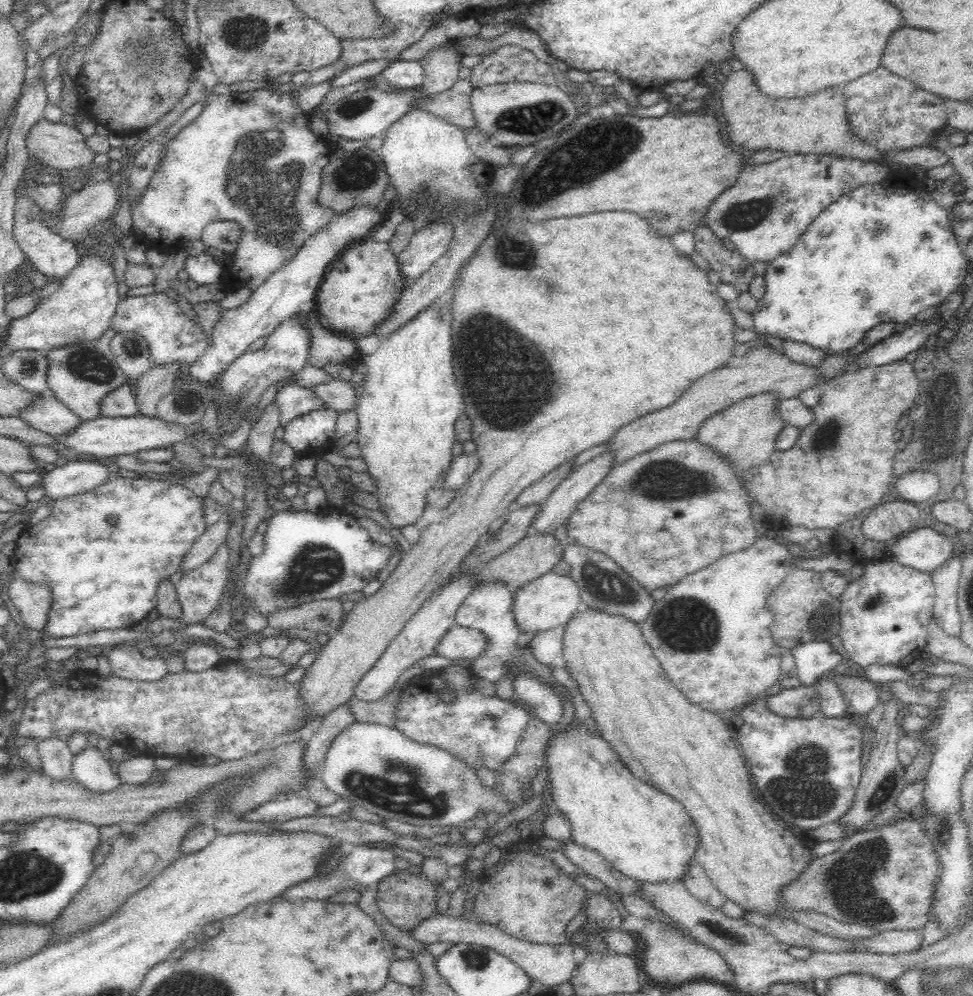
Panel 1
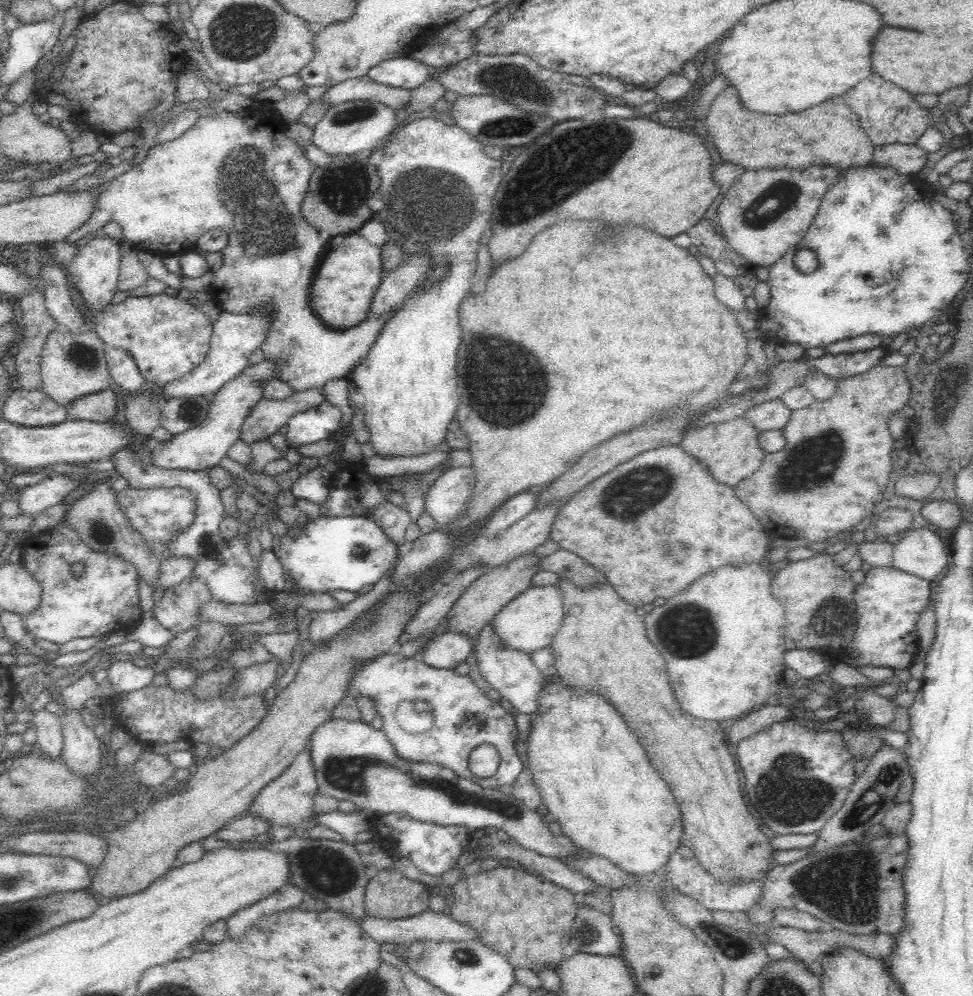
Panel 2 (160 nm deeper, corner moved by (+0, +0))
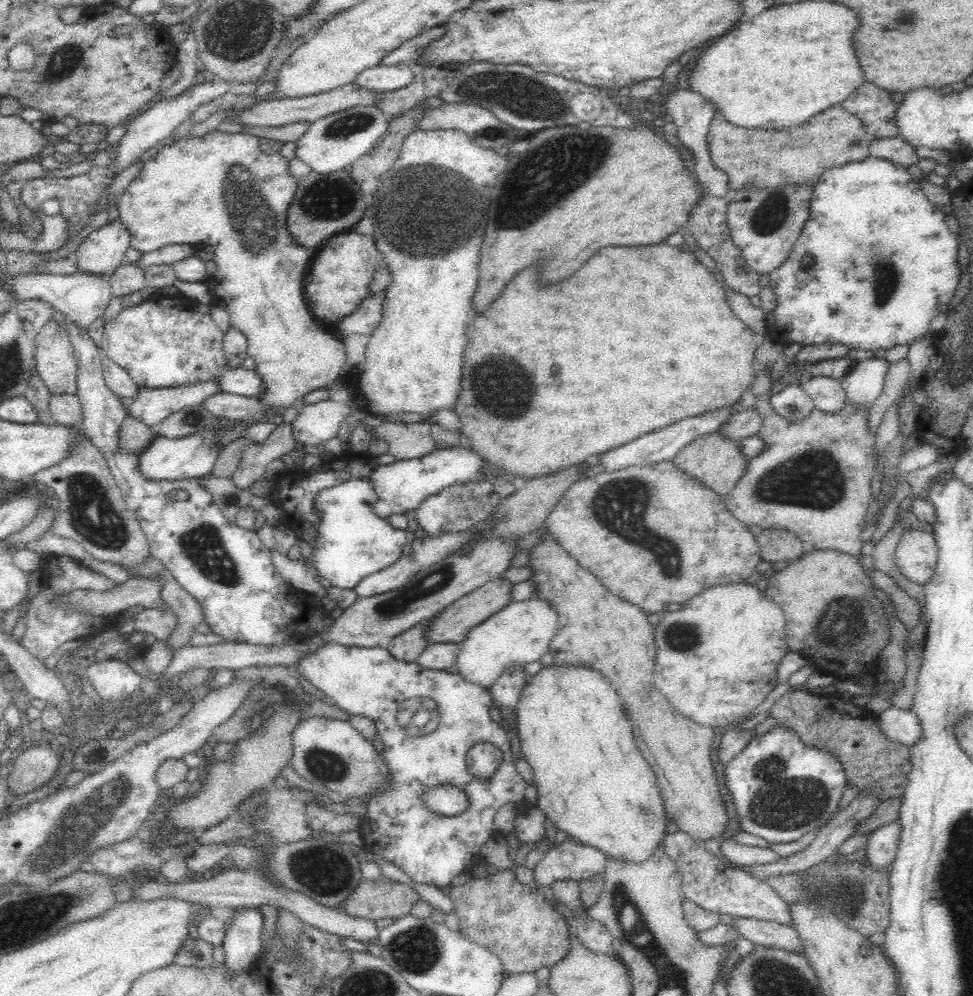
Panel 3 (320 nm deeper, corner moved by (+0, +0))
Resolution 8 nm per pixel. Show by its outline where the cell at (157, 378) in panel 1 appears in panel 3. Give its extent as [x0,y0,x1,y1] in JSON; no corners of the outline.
[119,415,157,454]

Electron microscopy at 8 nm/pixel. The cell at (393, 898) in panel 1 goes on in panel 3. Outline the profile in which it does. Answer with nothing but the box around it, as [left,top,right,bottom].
[337,876,419,922]

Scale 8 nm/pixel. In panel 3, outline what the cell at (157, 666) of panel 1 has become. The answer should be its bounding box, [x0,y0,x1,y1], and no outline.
[81,660,142,704]

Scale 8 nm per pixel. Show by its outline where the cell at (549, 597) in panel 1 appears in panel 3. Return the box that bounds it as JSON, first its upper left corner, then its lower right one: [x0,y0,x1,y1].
[454,595,556,688]

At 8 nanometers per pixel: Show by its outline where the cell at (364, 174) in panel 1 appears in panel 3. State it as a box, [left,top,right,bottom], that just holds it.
[286,168,367,250]

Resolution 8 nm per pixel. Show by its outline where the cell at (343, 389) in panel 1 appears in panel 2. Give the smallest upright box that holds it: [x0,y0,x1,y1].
[240,388,326,445]

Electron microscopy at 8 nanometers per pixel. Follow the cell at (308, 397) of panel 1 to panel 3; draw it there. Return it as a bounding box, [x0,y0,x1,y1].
[103,300,266,398]

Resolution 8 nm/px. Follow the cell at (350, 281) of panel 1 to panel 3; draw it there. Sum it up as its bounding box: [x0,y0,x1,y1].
[303,230,380,326]

